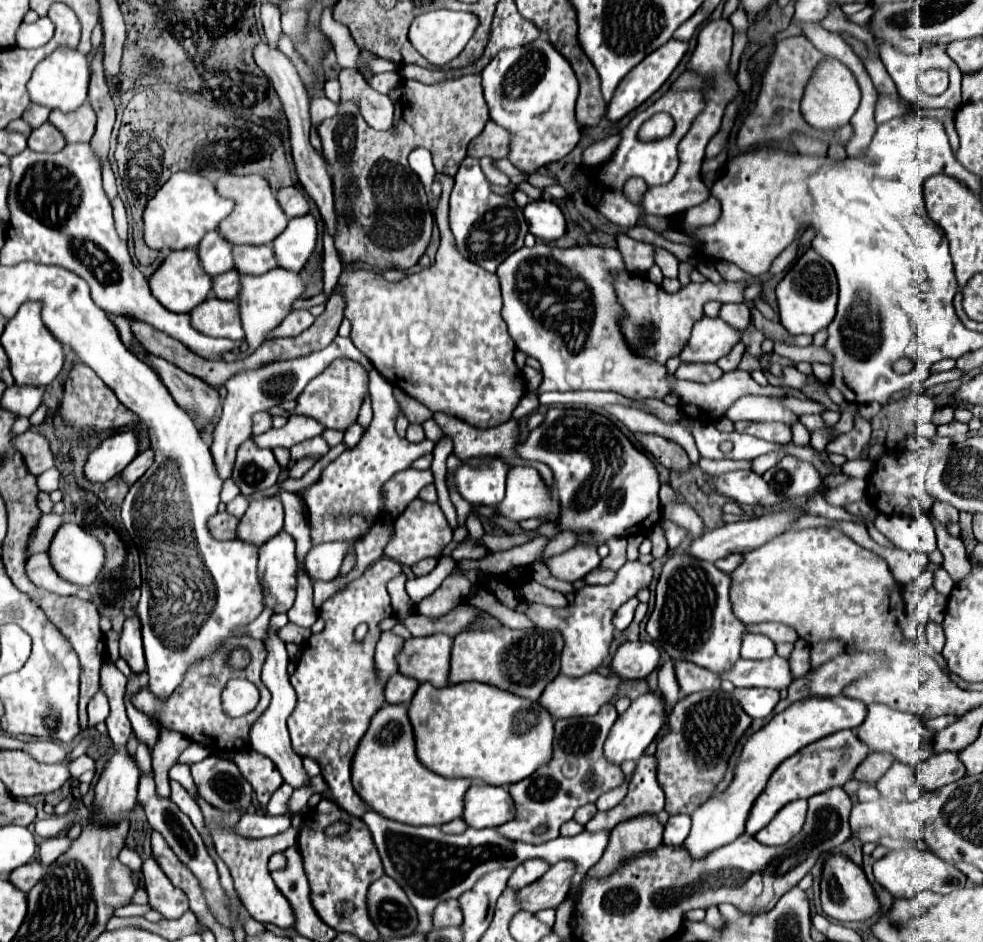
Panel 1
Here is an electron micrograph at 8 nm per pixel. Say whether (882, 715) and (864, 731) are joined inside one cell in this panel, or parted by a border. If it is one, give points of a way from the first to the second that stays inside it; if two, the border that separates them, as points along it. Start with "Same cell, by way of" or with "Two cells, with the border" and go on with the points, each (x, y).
Same cell, by way of (876, 728)

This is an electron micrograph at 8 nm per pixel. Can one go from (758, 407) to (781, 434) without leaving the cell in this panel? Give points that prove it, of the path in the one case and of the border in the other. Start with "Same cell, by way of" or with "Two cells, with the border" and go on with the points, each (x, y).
Two cells, with the border (735, 423), (739, 421), (766, 421), (783, 422), (785, 425), (791, 425)

